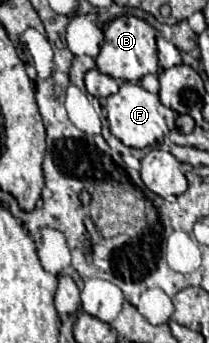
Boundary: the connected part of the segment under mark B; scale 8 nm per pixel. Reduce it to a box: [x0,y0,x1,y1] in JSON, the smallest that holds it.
[97,16,159,82]

